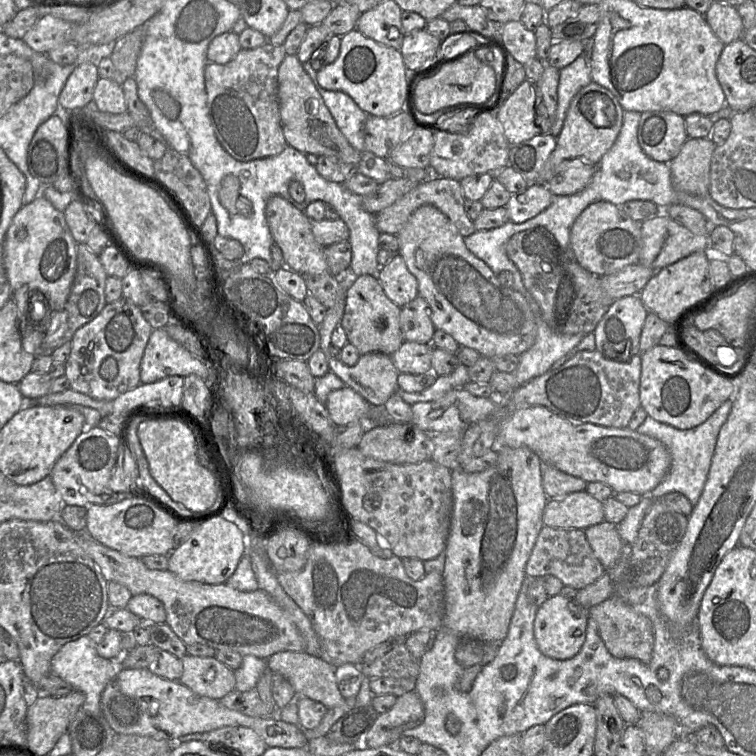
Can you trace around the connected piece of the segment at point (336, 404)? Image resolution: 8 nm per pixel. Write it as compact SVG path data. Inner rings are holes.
M345 386L331 391L325 402L331 420L337 426L370 419L372 405L352 388Z

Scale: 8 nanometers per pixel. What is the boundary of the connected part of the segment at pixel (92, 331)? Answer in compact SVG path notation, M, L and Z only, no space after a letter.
M124 298L107 303L90 322L80 327L71 339L71 352L65 362L70 388L96 400L113 400L140 383L140 364L153 331L140 307Z

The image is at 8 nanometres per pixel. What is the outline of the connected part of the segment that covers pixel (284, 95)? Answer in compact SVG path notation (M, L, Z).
M287 55L278 68L278 101L283 135L287 144L312 159L336 157L357 167L361 152L355 150L337 127L321 95L296 55Z

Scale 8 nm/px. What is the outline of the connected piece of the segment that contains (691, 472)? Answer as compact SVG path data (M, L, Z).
M726 400L705 422L692 429L677 429L647 416L636 431L662 442L671 456L669 471L649 493L651 498L659 499L665 494L679 492L687 497L693 506L697 504L707 480L720 429L726 422L732 406L733 402Z

